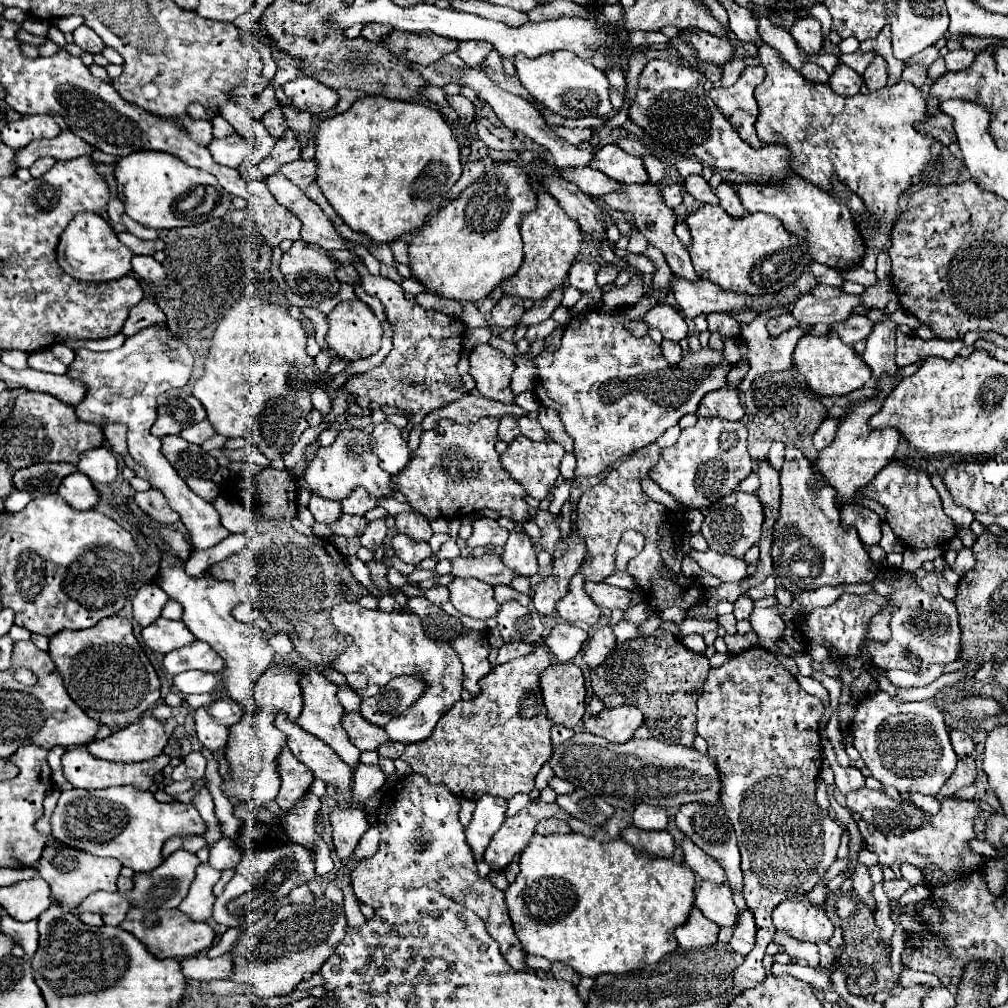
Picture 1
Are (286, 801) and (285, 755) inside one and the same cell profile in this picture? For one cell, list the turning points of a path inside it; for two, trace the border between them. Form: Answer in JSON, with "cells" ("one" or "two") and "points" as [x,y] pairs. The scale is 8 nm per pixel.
{"cells":"one","points":[[290,802],[288,795]]}

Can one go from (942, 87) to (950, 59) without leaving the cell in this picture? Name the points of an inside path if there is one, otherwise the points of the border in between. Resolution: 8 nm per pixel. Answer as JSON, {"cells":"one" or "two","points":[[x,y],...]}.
{"cells":"two","points":[[948,71],[962,72],[963,70],[966,70],[967,68],[969,68],[969,66],[973,65],[973,62],[976,58],[976,53]]}

